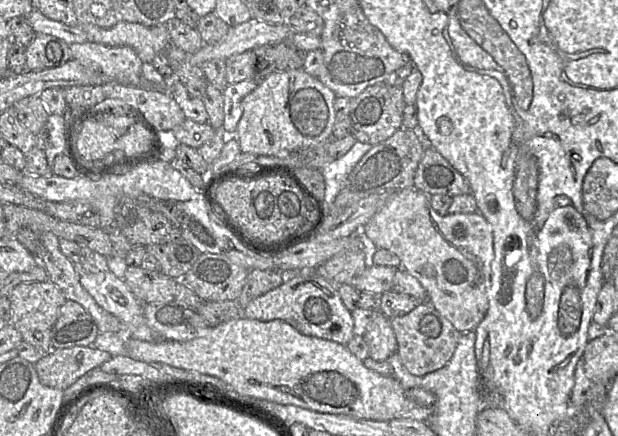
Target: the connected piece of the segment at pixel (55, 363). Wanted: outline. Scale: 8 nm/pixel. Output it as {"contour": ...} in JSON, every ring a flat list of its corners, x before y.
{"contour":[[91,346,52,349,34,364,40,383,65,390,88,371,100,367,113,356]]}

